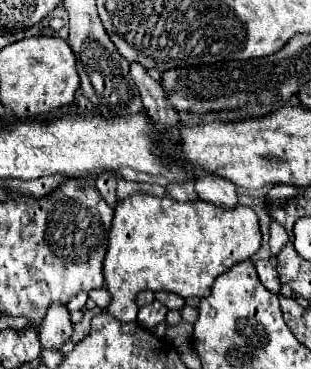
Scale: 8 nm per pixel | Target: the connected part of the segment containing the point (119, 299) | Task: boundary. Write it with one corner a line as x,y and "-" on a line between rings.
133,194
115,206
109,246
103,264
105,286
113,300
107,312
119,322
135,322
135,296
143,290
165,290
177,296
205,298
215,278
261,248
257,214
249,206
223,208
211,202
177,202

